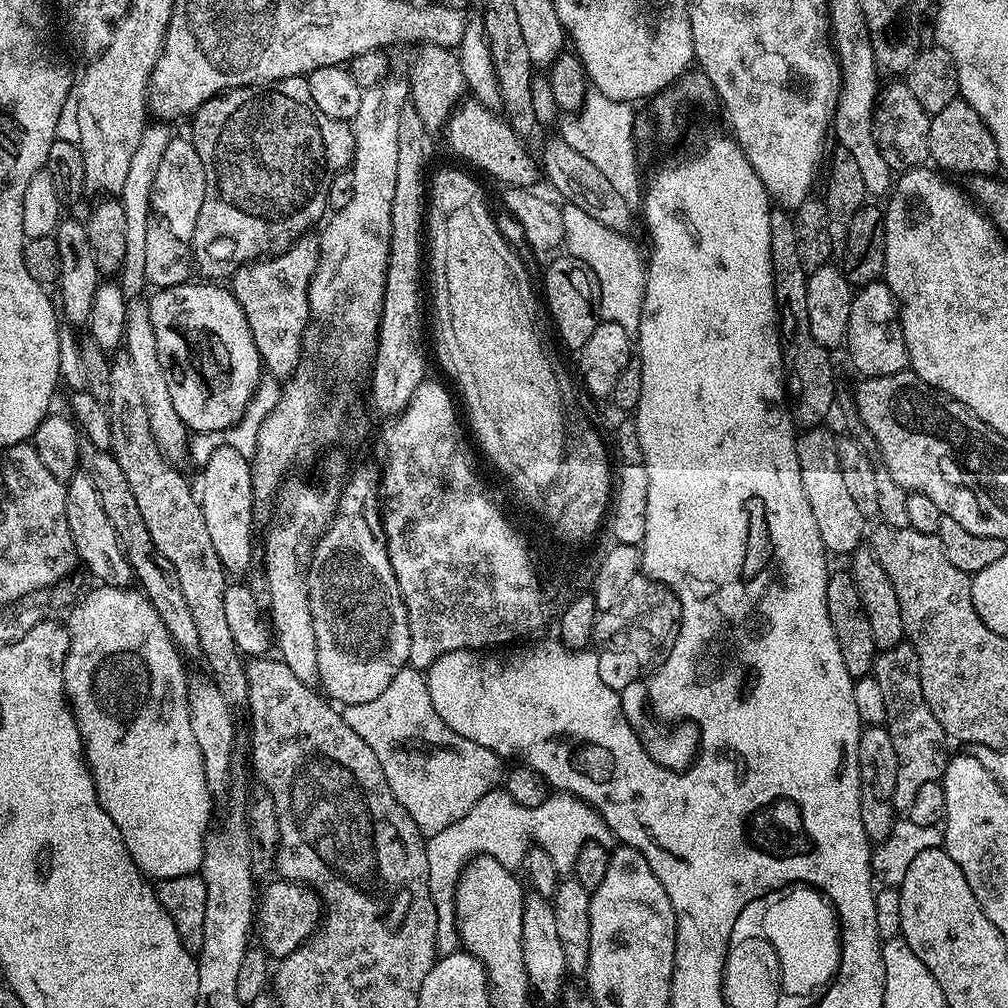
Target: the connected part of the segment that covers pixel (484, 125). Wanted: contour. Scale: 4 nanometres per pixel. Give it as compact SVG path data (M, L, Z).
M475 98L465 99L456 105L456 110L446 125L448 144L452 147L453 154L461 156L465 165L473 164L474 167L489 172L496 180L504 179L503 183L513 189L531 189L531 184L536 179L539 181L542 176L537 157L528 153L525 141L513 131L507 119L500 114L495 116L492 112L495 111L489 105L481 104Z

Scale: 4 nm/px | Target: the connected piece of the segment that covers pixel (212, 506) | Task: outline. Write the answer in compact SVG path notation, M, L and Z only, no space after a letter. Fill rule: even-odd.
M235 447L216 448L203 465L204 485L198 488L200 509L206 518L206 530L218 550L224 571L240 578L252 564L252 466Z

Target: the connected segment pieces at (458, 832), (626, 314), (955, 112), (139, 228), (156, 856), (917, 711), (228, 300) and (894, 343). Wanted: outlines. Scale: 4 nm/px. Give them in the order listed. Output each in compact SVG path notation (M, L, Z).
M503 791L487 792L474 807L458 822L438 830L438 834L427 837L426 866L428 867L428 889L437 912L440 903L446 902L456 906L456 882L468 861L474 856L489 856L502 862L504 868L519 869L525 863L525 856L531 844L545 848L553 859L554 866L560 874L572 872L578 858L578 850L590 840L607 845L613 839L611 830L596 811L577 796L568 792L556 792L547 796L541 804L533 808L522 808L514 798Z
M565 203L562 209L562 223L565 226L563 247L567 255L586 262L594 278L598 278L599 319L622 326L622 330L626 330L626 334L630 337L639 337L648 277L646 260L642 252L640 256L635 242L630 238L631 235L604 226L602 222L598 222L598 218L590 218L590 214L586 214L586 210L582 210L578 205Z
M957 98L950 102L950 106L931 113L931 118L928 159L937 169L948 174L968 172L972 176L990 176L999 169L998 142L994 142L994 134L986 122L982 122L974 106L970 106L963 98Z
M154 122L147 125L138 147L134 150L133 160L130 162L129 173L126 174L125 185L118 193L118 198L123 206L123 213L126 216L126 255L123 259L123 266L118 276L118 283L123 290L125 299L134 300L143 288L147 287L145 278L146 261L146 232L152 220L151 201L154 176L158 170L158 163L162 160L162 153L172 139L172 134L165 123Z
M95 586L84 597L75 601L72 613L66 619L68 629L68 653L64 659L64 694L68 705L72 707L74 718L78 722L78 730L84 739L84 759L92 772L94 786L98 794L98 802L110 814L114 826L122 834L126 842L126 850L140 871L153 881L166 878L191 876L199 873L204 864L204 841L210 831L208 823L212 820L212 803L214 797L206 786L206 774L202 766L202 750L198 750L198 738L194 738L194 730L190 730L190 710L188 709L189 673L184 673L182 653L170 638L162 618L158 618L158 610L148 601L143 592L132 586Z
M905 642L883 649L876 657L874 675L886 697L884 724L898 754L898 782L894 782L892 806L897 810L907 810L922 785L943 777L944 767L950 759L950 738L942 730L938 718L934 718L934 710L930 710L926 702L926 694L922 694L920 663L912 644Z
M216 282L199 283L153 291L148 313L178 416L193 433L226 431L236 426L251 402L262 377L262 363L246 314L231 291Z
M877 282L855 289L850 302L850 326L846 349L861 377L898 374L909 367L906 338L900 321L900 306L887 284Z

